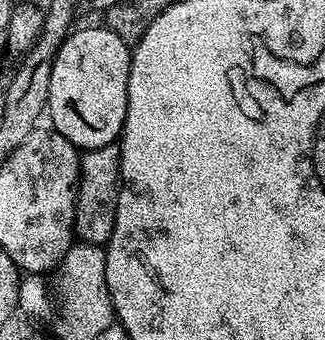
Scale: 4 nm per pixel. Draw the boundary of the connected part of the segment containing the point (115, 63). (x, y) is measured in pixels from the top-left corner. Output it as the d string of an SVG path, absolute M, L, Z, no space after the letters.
M99 27L99 29L75 28L60 47L52 67L52 83L48 102L49 124L79 150L85 151L112 145L121 138L122 124L126 121L131 52L131 46L126 45L124 39L120 39L120 35L116 35L105 27Z

